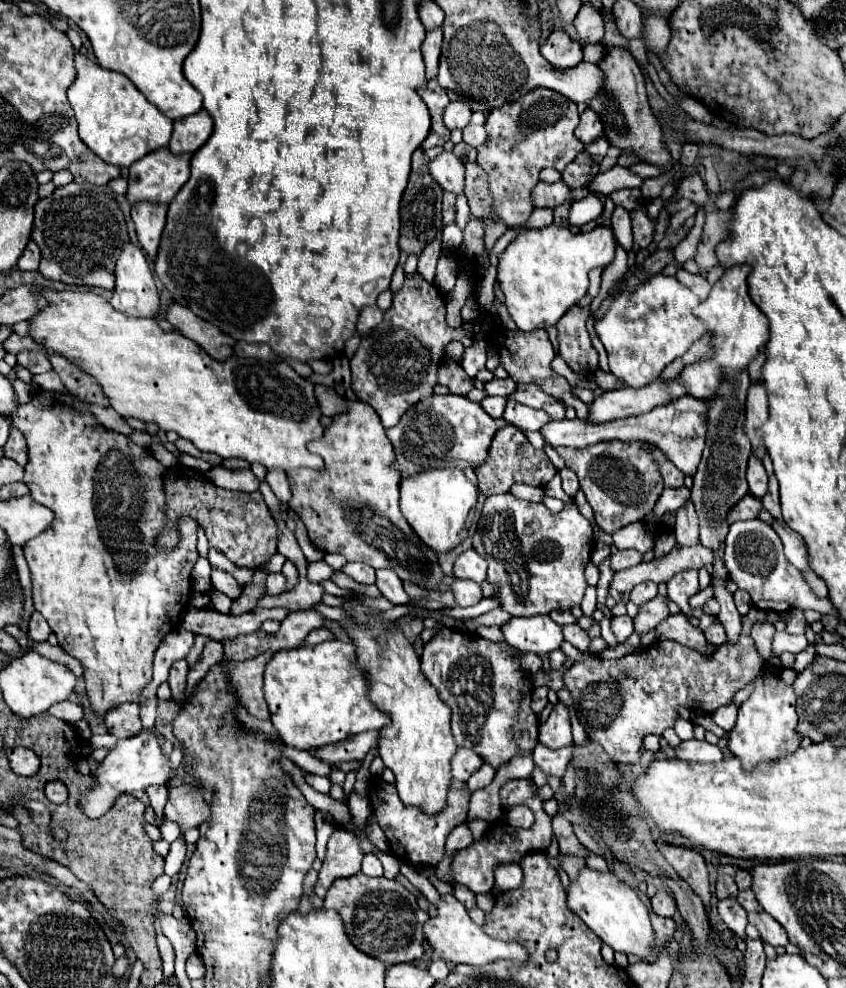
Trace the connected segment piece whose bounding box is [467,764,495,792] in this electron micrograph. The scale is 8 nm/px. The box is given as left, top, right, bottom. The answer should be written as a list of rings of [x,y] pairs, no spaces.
[[[483,764],[483,766],[467,780],[467,784],[469,784],[469,788],[475,792],[475,790],[479,790],[479,788],[489,786],[489,784],[493,782],[493,778],[495,778],[495,770],[493,770],[491,766]]]

